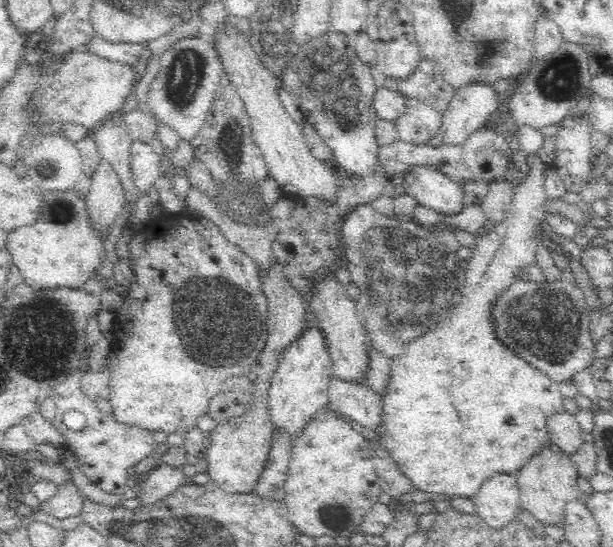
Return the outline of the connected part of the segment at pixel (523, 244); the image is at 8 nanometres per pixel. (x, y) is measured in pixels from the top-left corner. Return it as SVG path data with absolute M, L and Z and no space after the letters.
M538 154L530 155L527 164L530 170L522 182L514 185L507 217L477 234L465 268L459 302L436 330L408 342L406 354L392 359L390 388L384 396L386 436L382 446L388 446L385 450L398 463L400 471L410 478L412 486L424 492L471 499L494 474L516 478L524 464L551 446L548 418L567 412L559 383L521 358L514 347L501 342L497 336L497 301L520 279L519 274L533 264L536 226L545 222L543 200L547 194L542 185L549 167Z

